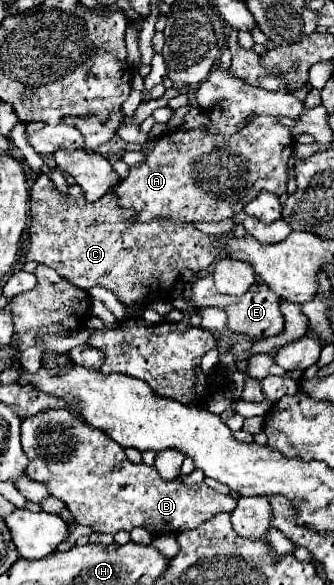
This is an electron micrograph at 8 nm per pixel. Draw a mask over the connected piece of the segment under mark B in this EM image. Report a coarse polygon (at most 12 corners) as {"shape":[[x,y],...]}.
{"shape":[[69,410],[21,422],[27,476],[99,534],[193,530],[237,500],[163,480]]}

